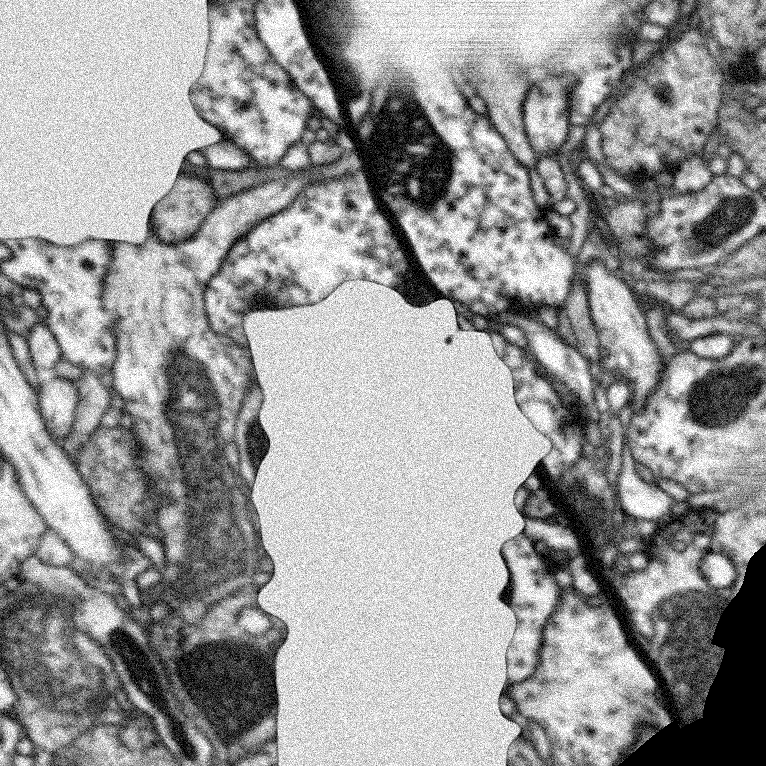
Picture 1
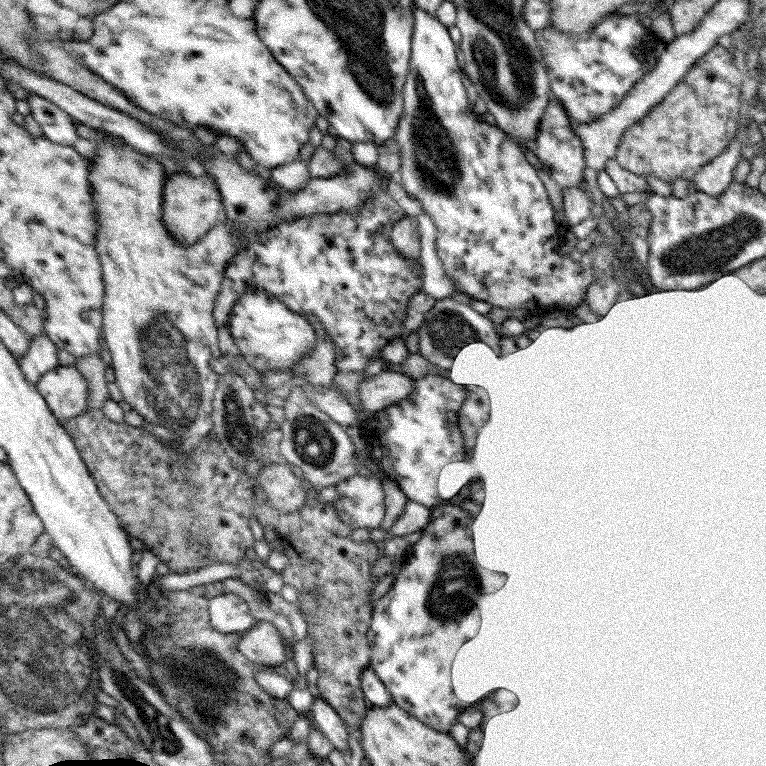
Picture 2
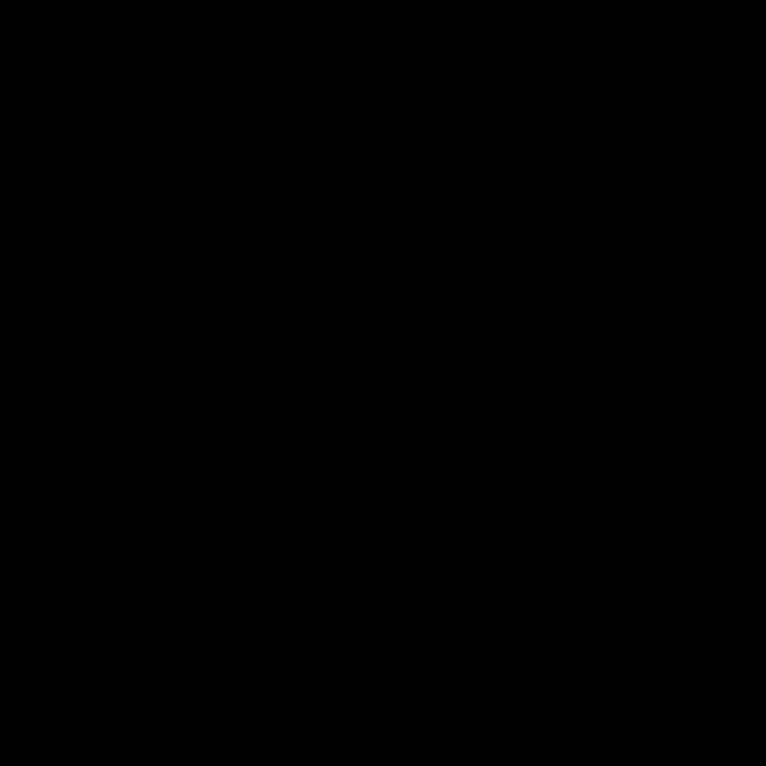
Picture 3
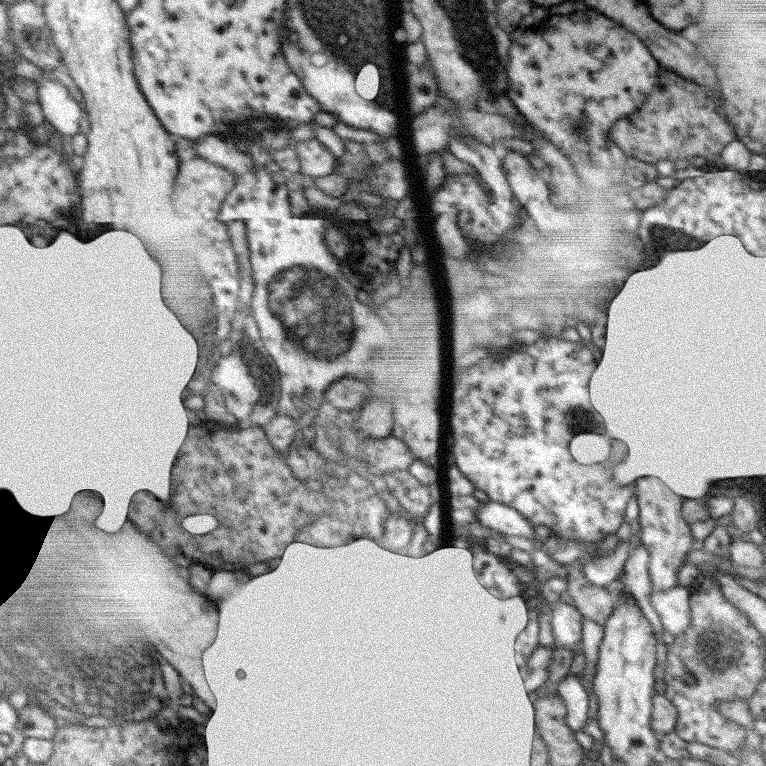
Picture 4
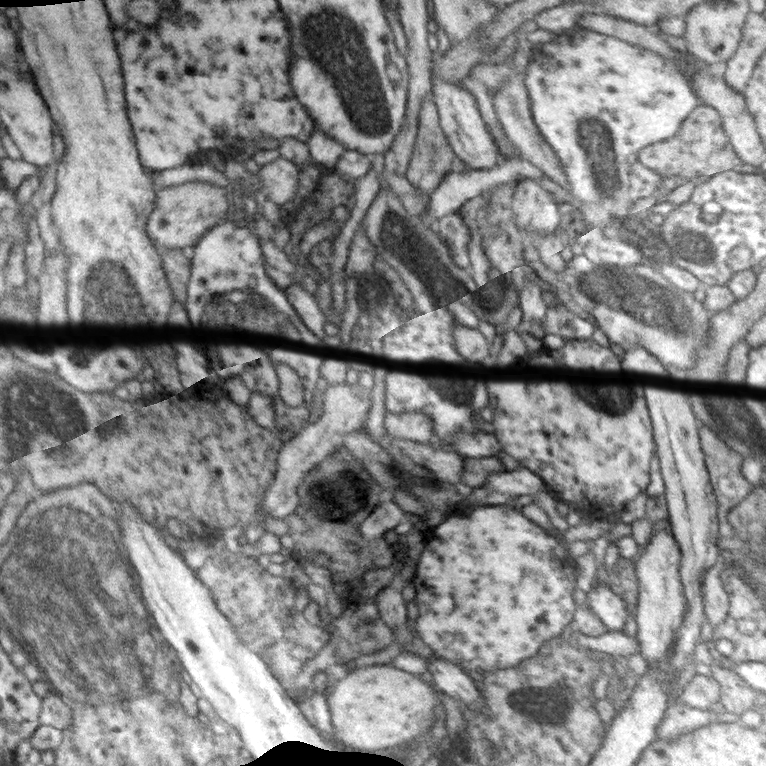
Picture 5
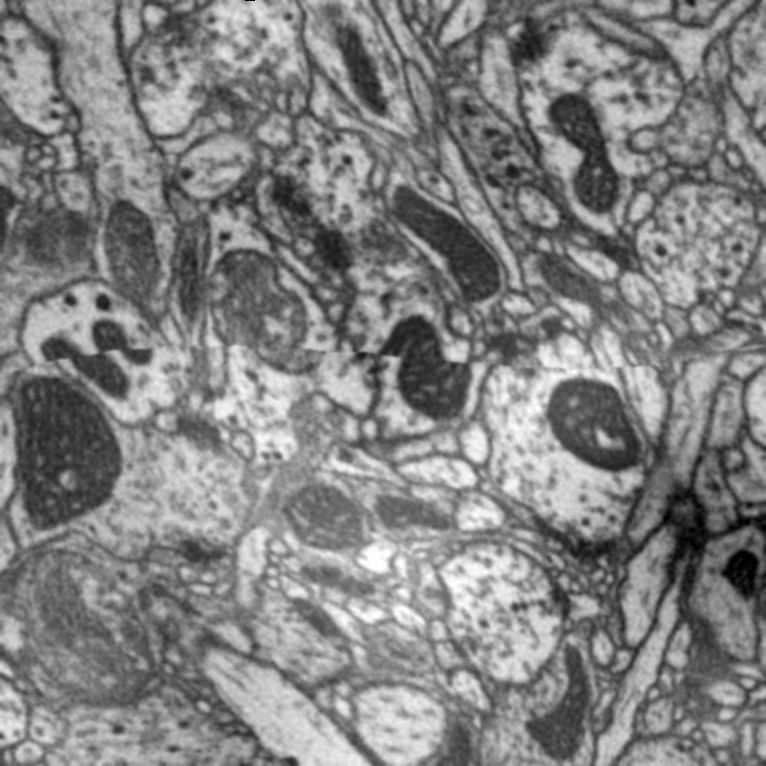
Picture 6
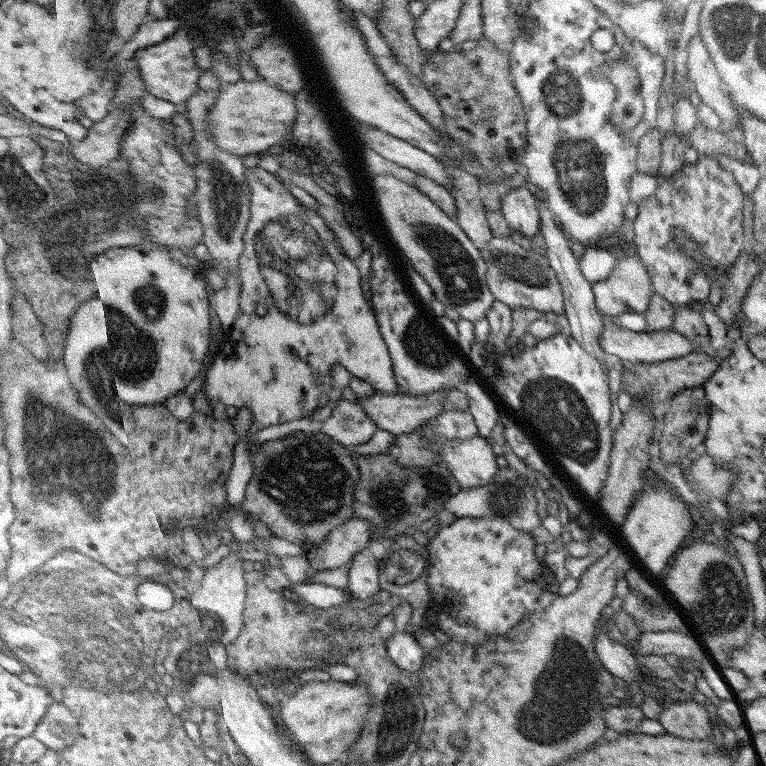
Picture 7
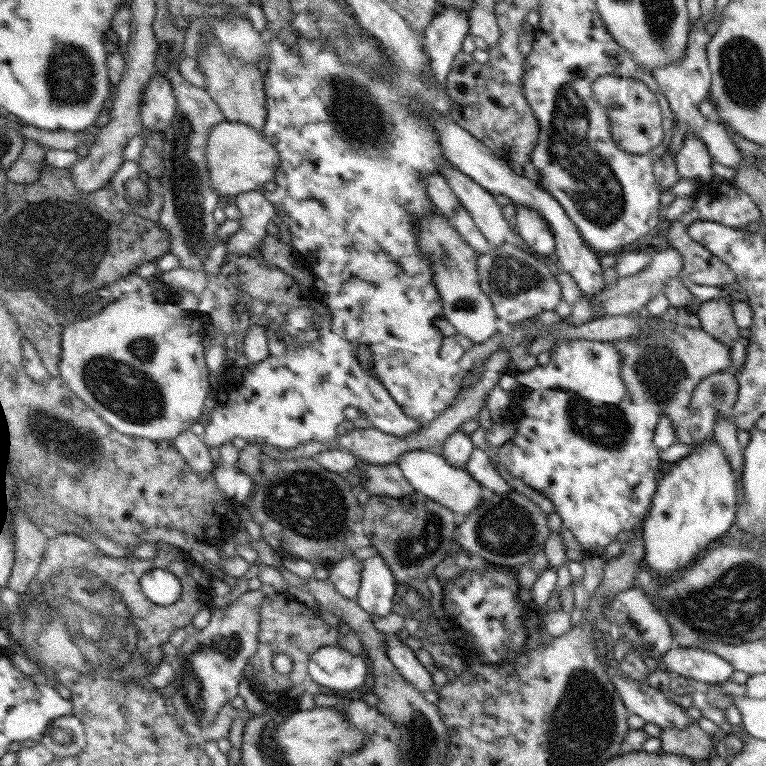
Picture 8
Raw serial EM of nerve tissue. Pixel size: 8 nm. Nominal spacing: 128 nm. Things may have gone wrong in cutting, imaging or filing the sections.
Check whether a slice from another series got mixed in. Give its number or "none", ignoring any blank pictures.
none

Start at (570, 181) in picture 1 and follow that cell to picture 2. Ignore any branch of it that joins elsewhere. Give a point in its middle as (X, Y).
(601, 137)

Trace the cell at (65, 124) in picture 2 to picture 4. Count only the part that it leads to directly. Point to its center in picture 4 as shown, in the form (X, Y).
(59, 105)

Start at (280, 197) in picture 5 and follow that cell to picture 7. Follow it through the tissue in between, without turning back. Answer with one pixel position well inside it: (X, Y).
(279, 64)

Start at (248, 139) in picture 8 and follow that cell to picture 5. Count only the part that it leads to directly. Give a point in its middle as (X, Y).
(185, 214)

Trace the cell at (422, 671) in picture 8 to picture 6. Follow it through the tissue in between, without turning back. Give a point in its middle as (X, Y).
(469, 687)

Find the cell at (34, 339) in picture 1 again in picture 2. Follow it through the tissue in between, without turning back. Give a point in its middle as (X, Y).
(45, 355)

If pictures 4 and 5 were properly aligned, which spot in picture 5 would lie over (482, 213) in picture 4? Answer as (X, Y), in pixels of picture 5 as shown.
(467, 232)

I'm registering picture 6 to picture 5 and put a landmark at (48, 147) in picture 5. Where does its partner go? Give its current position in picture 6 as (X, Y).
(59, 122)

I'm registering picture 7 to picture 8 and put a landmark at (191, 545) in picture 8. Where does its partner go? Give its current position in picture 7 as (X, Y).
(175, 525)

